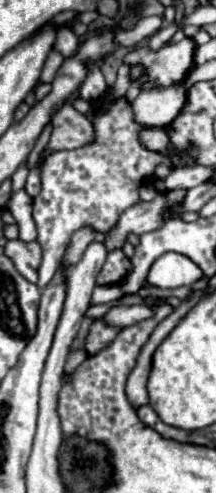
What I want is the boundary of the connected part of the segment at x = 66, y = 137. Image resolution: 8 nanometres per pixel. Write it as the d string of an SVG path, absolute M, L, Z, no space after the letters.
M63 102L51 114L51 124L53 124L51 146L47 146L43 154L49 154L53 150L73 150L93 140L91 122L83 114L79 114L69 102Z

